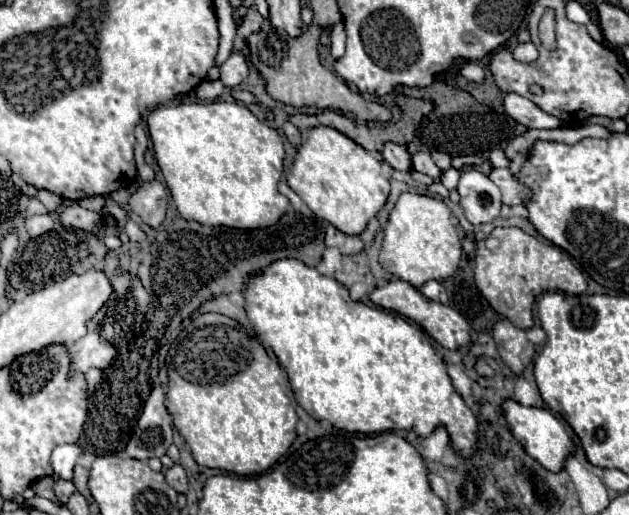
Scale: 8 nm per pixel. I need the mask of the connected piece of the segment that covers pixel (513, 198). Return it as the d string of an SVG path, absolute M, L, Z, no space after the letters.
M494 168L490 180L500 188L502 202L508 206L520 204L520 196L522 196L522 204L526 204L528 198L532 198L532 190L528 190L528 186L518 182L518 178L508 168Z

